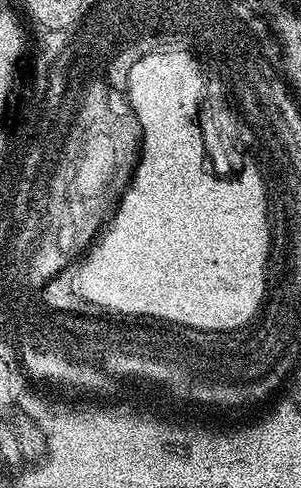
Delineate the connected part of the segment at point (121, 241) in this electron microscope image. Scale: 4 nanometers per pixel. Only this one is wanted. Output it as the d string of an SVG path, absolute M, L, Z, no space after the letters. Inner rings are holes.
M158 50L148 53L136 65L132 66L127 81L128 106L134 110L142 130L141 152L134 168L133 179L130 180L126 192L113 212L108 226L101 232L100 238L89 248L86 261L77 266L82 272L79 284L93 303L111 303L119 315L140 315L148 319L162 319L165 323L179 323L201 331L241 331L240 320L258 304L258 263L242 263L242 247L270 247L271 227L268 214L266 186L254 175L254 171L246 171L238 183L214 183L206 171L202 171L202 143L198 143L198 131L194 131L194 103L202 91L202 81L193 64L193 56L180 50Z

